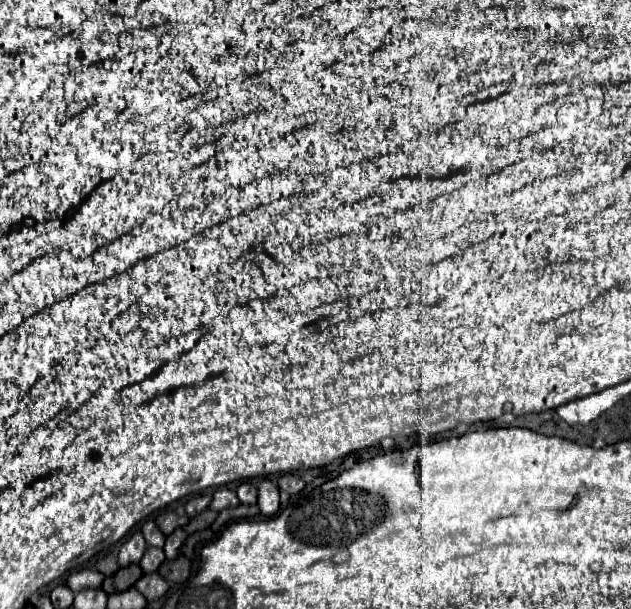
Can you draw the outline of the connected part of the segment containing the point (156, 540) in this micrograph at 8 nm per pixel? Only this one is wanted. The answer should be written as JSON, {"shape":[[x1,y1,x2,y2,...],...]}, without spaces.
{"shape":[[146,520,146,522,142,524,142,534,144,534,148,546,160,546,160,548,164,546,166,536,160,532,160,528,156,526,154,520]]}

